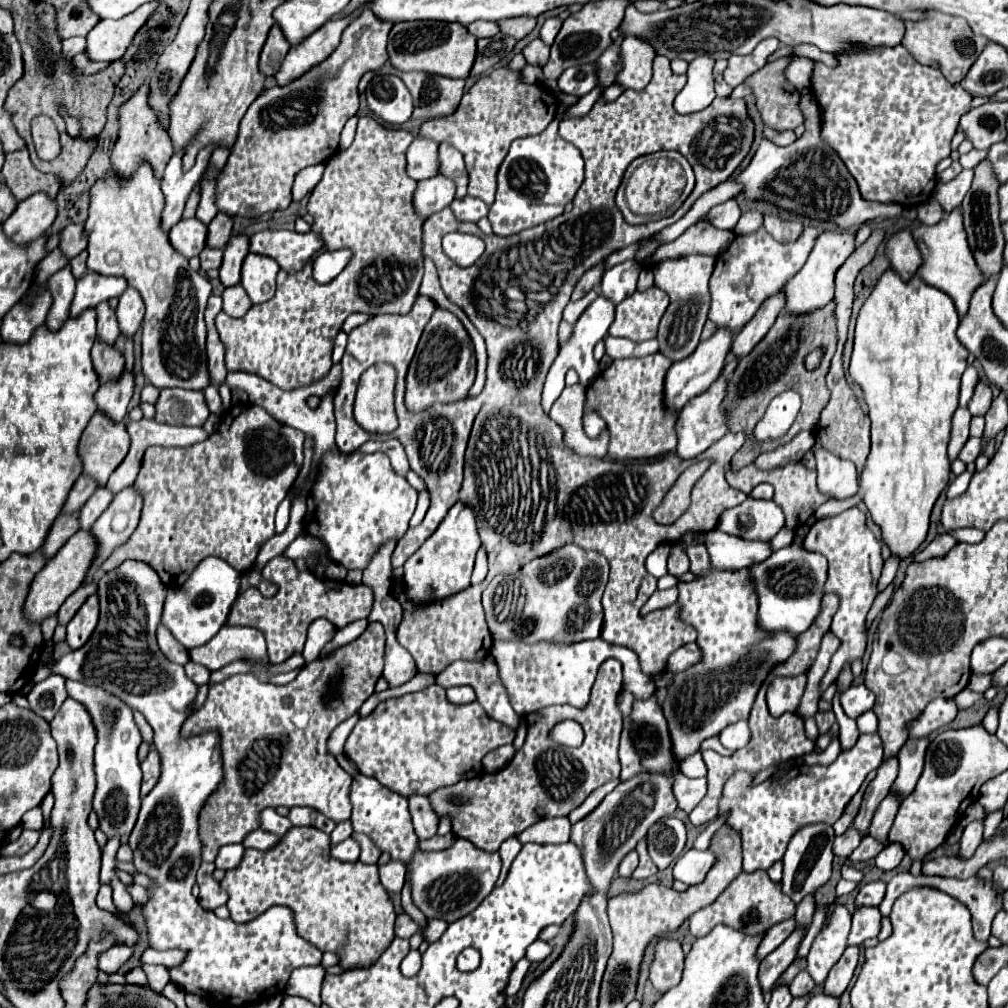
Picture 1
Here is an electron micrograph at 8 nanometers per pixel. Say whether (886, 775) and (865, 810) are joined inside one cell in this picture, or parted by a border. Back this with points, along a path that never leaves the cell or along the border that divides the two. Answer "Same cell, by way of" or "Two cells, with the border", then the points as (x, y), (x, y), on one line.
Same cell, by way of (877, 792)

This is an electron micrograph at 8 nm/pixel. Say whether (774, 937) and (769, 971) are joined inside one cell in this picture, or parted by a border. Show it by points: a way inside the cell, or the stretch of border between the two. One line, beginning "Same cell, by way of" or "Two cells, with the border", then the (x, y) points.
Two cells, with the border (761, 959), (764, 959), (778, 948), (797, 927)

